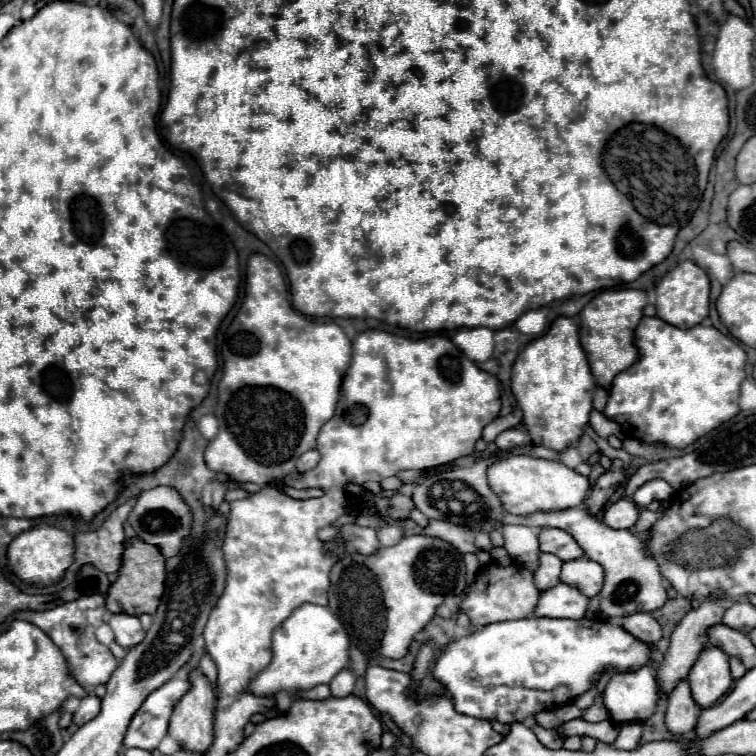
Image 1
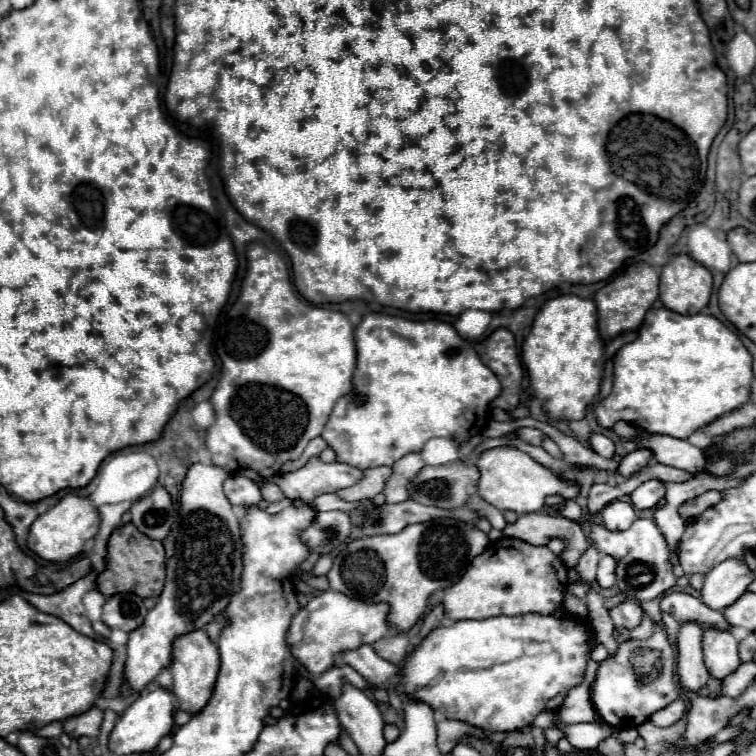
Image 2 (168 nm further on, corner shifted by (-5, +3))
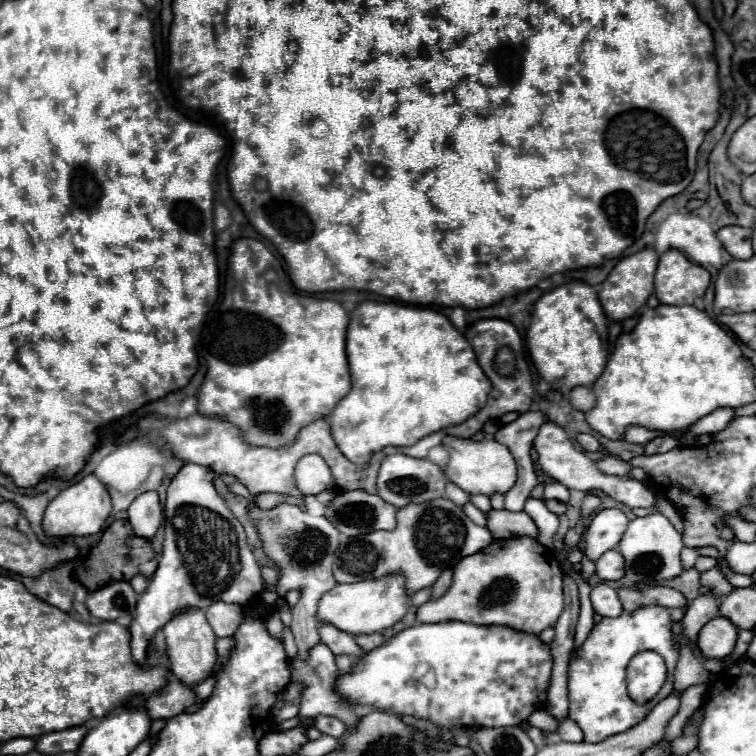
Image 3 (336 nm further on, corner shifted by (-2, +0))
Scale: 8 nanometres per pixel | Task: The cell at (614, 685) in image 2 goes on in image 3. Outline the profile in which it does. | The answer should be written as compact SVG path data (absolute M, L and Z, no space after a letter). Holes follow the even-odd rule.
M644 606L644 608L636 608L634 614L624 612L618 618L602 618L602 622L592 628L582 648L570 656L570 672L568 672L570 712L568 716L582 728L586 742L602 742L608 736L626 732L628 728L642 722L660 700L672 694L676 662L678 662L678 652L672 646L672 622L670 622L668 608ZM642 650L654 650L664 658L668 666L668 678L656 700L650 700L650 704L638 706L626 692L624 676L626 676L626 666L630 658Z

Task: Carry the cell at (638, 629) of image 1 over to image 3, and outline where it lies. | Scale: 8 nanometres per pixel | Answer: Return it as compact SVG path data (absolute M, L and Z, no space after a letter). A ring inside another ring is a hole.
M608 584L594 586L590 592L590 598L592 598L592 606L594 606L596 614L600 614L604 618L616 618L624 612L618 592L614 588L610 588Z

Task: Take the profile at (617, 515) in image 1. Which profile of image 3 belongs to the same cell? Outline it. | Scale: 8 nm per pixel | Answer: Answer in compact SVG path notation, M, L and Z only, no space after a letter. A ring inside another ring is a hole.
M620 508L600 510L586 530L586 558L596 562L604 552L616 548L626 532L626 526L628 518Z

